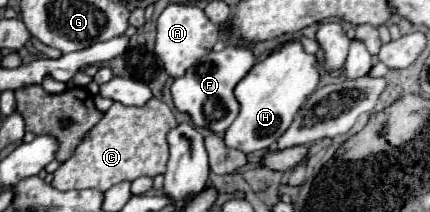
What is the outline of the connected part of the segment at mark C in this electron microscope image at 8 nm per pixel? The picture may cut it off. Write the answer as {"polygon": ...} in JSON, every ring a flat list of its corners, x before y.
{"polygon":[[151,99,143,107,125,107,113,103,105,113,103,121,87,133,83,145,75,151,71,159,67,159,53,175,55,189,99,189,107,191,121,181,133,181,141,175,155,177,157,173,165,173,167,163,167,129,175,127,175,117,171,109,159,101]]}

